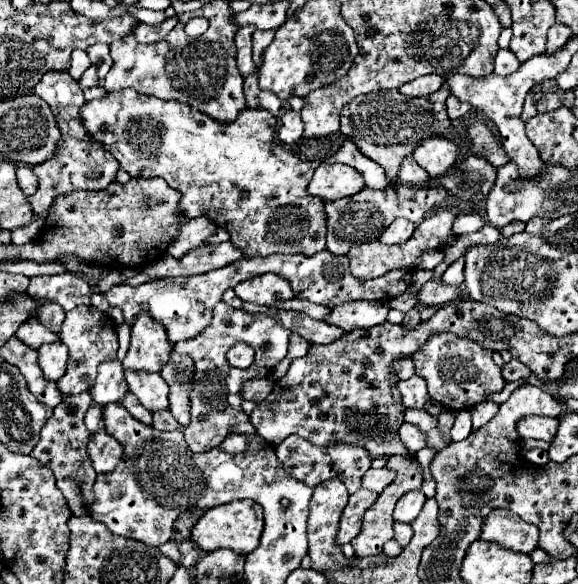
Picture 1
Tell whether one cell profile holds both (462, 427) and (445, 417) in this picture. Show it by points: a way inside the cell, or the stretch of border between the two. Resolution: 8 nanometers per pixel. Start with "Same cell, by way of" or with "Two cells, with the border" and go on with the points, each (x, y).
Two cells, with the border (452, 442), (450, 430), (452, 430), (452, 426), (454, 426), (454, 422), (456, 421), (456, 412)

